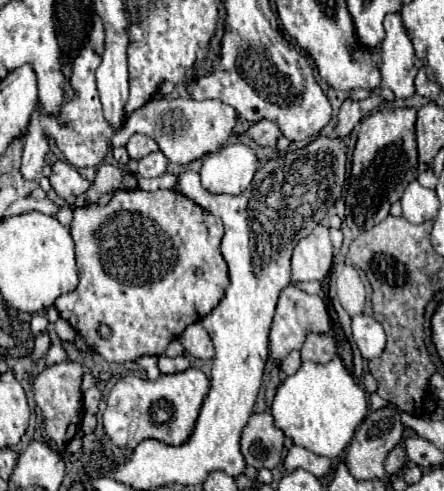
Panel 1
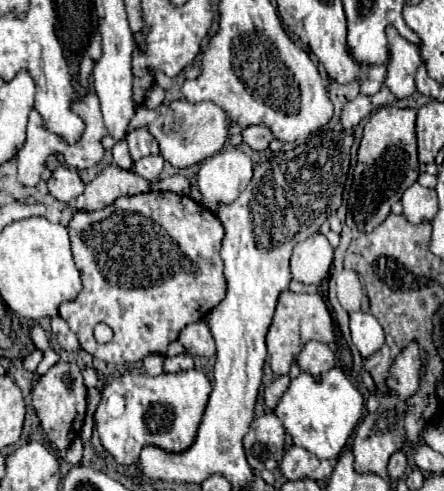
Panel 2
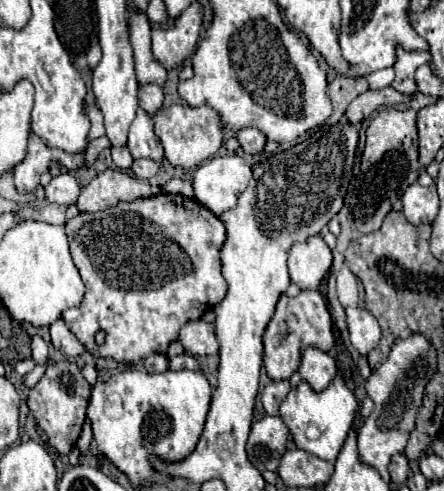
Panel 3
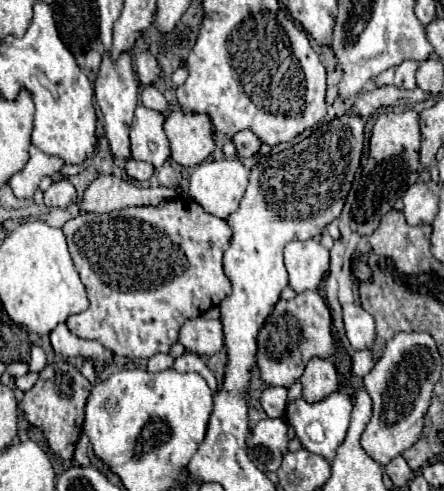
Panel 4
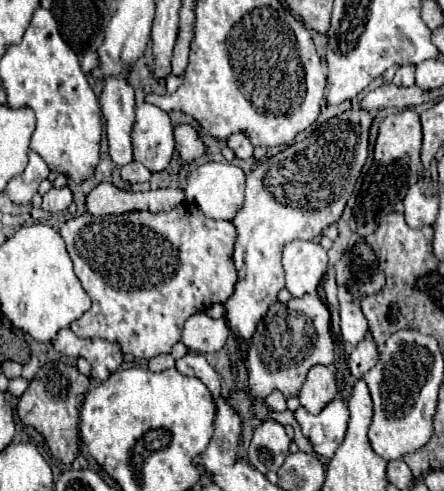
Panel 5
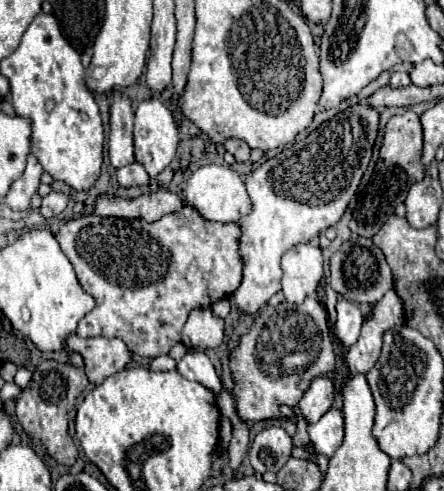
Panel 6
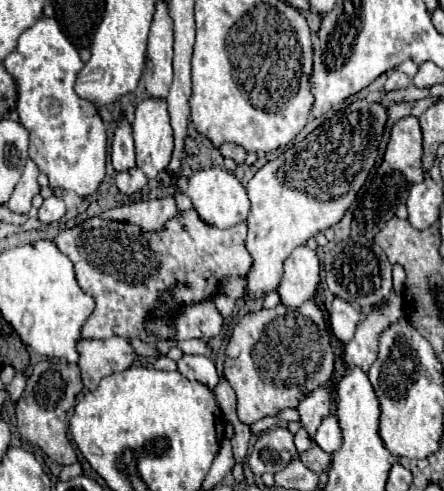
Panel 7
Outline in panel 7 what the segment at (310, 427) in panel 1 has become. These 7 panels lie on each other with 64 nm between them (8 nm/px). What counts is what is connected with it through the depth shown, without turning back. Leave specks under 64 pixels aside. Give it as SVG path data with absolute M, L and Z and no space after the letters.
M328 416L320 424L320 428L318 428L316 436L314 436L314 442L324 452L328 452L328 454L332 454L332 452L336 452L340 448L340 444L342 444L342 432L340 432L340 426L338 426L336 416Z

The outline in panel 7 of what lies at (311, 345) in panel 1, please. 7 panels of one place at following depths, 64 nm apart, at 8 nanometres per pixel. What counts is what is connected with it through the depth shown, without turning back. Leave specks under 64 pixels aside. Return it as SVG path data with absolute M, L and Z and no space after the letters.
M320 386L310 396L306 396L298 406L298 414L300 414L300 426L308 432L310 440L312 440L320 422L330 414L330 392L328 392L328 388Z

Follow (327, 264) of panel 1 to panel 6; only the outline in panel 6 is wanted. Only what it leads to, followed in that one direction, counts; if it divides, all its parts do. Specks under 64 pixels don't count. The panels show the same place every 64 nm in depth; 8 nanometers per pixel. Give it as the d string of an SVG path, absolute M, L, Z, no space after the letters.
M298 244L282 258L282 294L288 304L300 304L306 296L314 294L324 276L324 258L318 246Z

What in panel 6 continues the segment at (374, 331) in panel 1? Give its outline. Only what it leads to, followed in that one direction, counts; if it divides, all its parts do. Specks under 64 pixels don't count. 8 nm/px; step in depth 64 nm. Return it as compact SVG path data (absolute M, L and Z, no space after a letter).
M338 300L336 312L338 312L338 318L334 324L336 336L342 340L344 346L352 346L360 336L360 328L364 322L362 312L360 312L358 304L348 302L348 300Z

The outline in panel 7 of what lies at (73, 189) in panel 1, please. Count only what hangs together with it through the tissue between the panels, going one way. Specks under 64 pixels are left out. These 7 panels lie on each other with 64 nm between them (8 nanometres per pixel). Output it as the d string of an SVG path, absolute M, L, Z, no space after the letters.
M50 196L48 200L44 200L44 204L40 206L38 210L38 220L42 224L52 224L52 222L58 222L62 216L66 214L66 208L64 208L64 202L56 196Z

